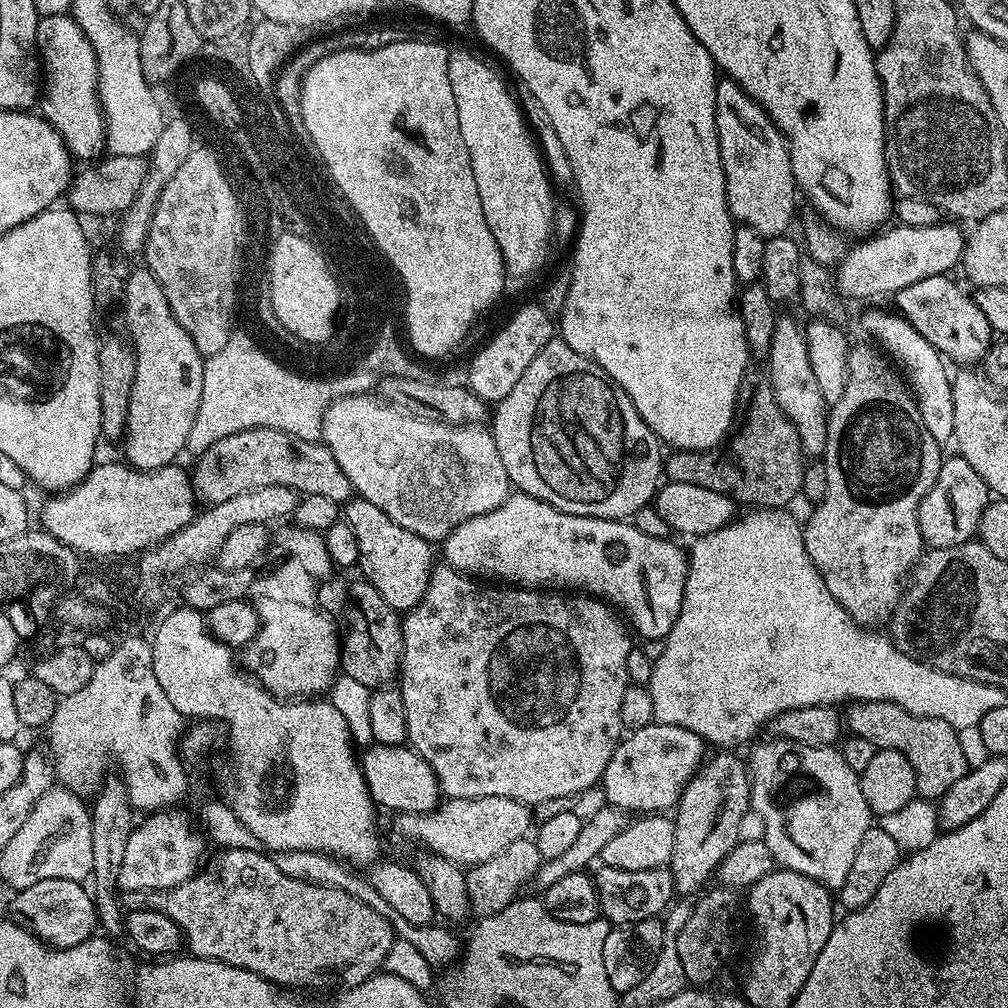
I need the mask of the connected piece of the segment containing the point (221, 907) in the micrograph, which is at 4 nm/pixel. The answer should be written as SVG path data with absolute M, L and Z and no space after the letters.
M226 848L219 854L221 856L217 860L209 859L186 882L164 892L123 891L121 907L128 912L150 909L166 914L180 928L183 943L192 951L189 953L193 957L217 960L247 972L259 972L262 979L288 990L324 988L335 972L344 972L343 983L351 986L369 980L381 971L394 933L386 917L378 911L337 888L302 882L282 874L275 859L263 851Z

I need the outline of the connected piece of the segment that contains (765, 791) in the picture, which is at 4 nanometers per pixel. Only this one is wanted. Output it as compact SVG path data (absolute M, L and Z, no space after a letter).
M767 738L749 756L746 756L748 766L748 777L752 783L752 802L750 805L753 813L760 815L760 824L764 827L762 839L764 844L770 850L773 861L780 868L788 868L791 872L802 874L806 878L818 881L829 890L839 890L842 882L846 882L846 874L850 874L850 866L854 863L854 854L858 854L858 845L862 843L862 834L873 827L874 817L870 806L866 806L866 798L862 795L862 786L860 785L859 775L846 766L846 758L842 758L839 747L819 748L818 746L800 745L798 742L785 740L781 738Z

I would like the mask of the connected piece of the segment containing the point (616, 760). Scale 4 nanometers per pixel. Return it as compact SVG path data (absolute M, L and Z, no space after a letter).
M685 728L652 731L631 729L617 744L610 762L606 762L602 781L604 796L608 799L605 801L628 814L664 814L675 809L684 787L706 759L706 745L698 734Z

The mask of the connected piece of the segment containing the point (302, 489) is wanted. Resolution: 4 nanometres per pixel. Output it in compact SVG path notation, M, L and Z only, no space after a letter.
M251 428L230 434L195 457L196 469L191 469L192 487L205 505L226 502L234 494L258 490L258 486L290 486L295 492L309 496L322 494L330 502L343 505L353 499L350 478L342 474L342 466L322 442L303 440L273 428Z

